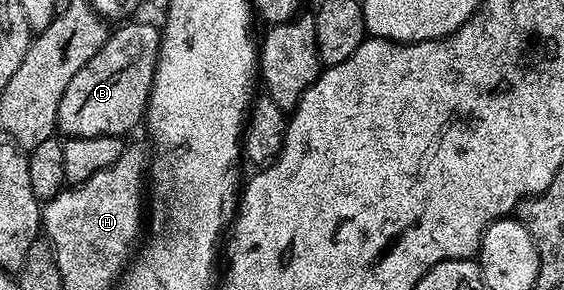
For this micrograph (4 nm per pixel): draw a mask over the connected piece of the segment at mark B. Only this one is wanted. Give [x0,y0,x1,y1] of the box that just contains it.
[57,19,161,138]

